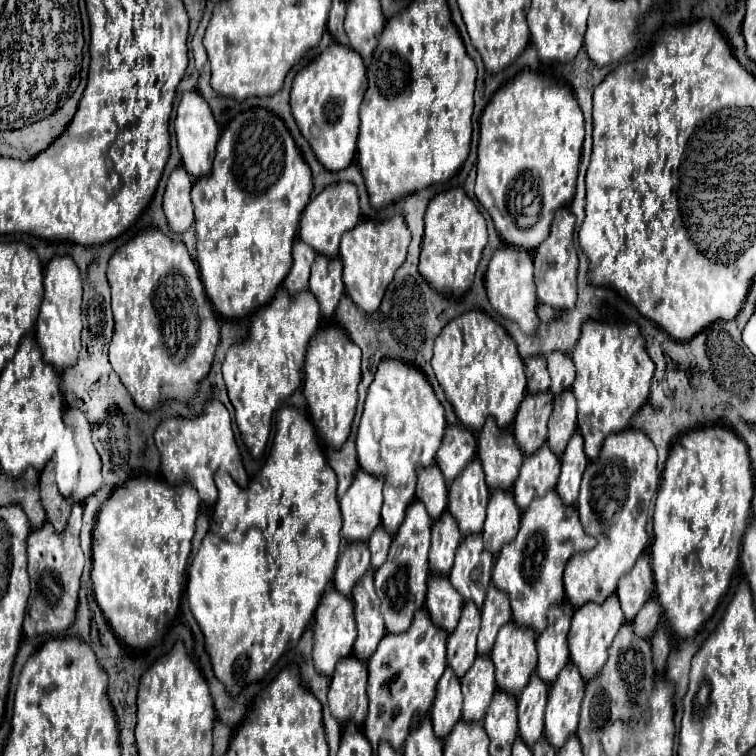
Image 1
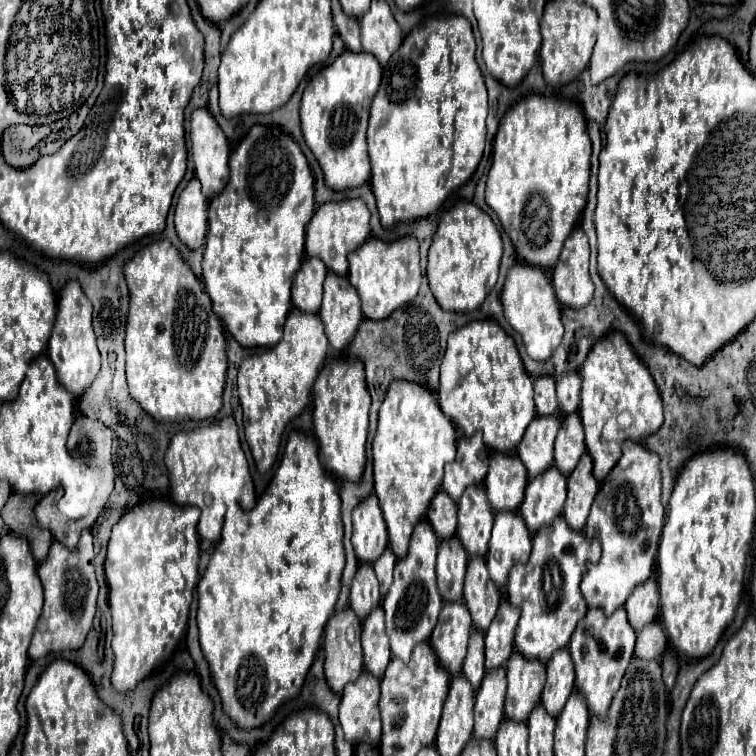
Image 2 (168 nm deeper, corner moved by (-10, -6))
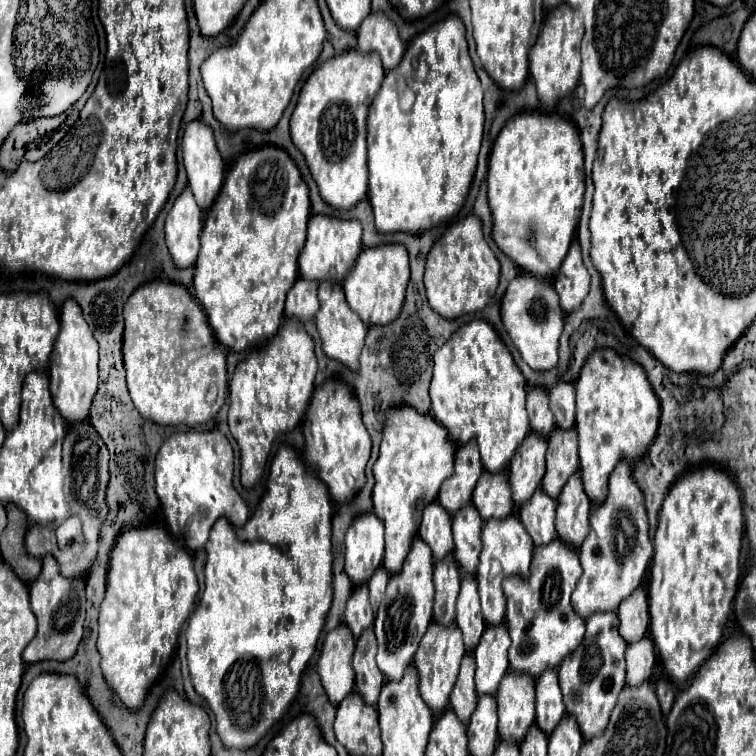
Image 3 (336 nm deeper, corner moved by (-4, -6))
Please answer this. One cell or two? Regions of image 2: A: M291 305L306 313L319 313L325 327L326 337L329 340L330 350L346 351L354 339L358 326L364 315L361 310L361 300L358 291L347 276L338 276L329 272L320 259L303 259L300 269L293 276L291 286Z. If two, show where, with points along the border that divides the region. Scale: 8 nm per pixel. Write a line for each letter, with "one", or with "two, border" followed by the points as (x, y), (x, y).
A: two, border (328, 271), (322, 282), (322, 300), (318, 308), (319, 312)

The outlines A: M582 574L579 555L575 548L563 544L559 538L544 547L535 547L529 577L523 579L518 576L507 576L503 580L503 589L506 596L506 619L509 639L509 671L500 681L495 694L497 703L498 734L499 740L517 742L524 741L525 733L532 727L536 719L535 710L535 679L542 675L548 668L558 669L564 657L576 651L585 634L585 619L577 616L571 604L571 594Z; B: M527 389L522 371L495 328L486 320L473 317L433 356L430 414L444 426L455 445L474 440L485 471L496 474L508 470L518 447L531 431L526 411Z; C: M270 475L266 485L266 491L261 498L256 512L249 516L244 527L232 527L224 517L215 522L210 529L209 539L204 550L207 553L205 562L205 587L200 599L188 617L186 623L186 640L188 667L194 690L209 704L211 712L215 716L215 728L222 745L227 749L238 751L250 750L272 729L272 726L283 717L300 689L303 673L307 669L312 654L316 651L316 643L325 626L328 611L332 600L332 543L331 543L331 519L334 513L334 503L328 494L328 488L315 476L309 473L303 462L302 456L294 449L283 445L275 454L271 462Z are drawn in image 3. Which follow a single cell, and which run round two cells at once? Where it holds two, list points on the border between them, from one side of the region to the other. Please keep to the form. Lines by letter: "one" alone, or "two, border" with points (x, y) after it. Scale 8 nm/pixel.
A: two, border (509, 671), (513, 671), (516, 674), (527, 674), (534, 679)
B: one
C: one

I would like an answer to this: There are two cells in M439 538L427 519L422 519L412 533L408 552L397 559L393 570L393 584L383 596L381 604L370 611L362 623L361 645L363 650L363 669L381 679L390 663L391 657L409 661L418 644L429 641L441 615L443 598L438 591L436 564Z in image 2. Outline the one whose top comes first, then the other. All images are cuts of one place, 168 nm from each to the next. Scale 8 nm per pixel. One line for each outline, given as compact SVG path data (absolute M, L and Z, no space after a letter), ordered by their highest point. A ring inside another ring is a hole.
M422 519L414 527L406 556L397 559L393 570L393 584L381 601L391 657L395 659L409 661L414 648L429 641L438 615L441 615L444 601L438 591L435 576L438 547L438 536L427 519Z
M381 604L370 611L362 623L363 669L381 679L391 659L390 641Z

